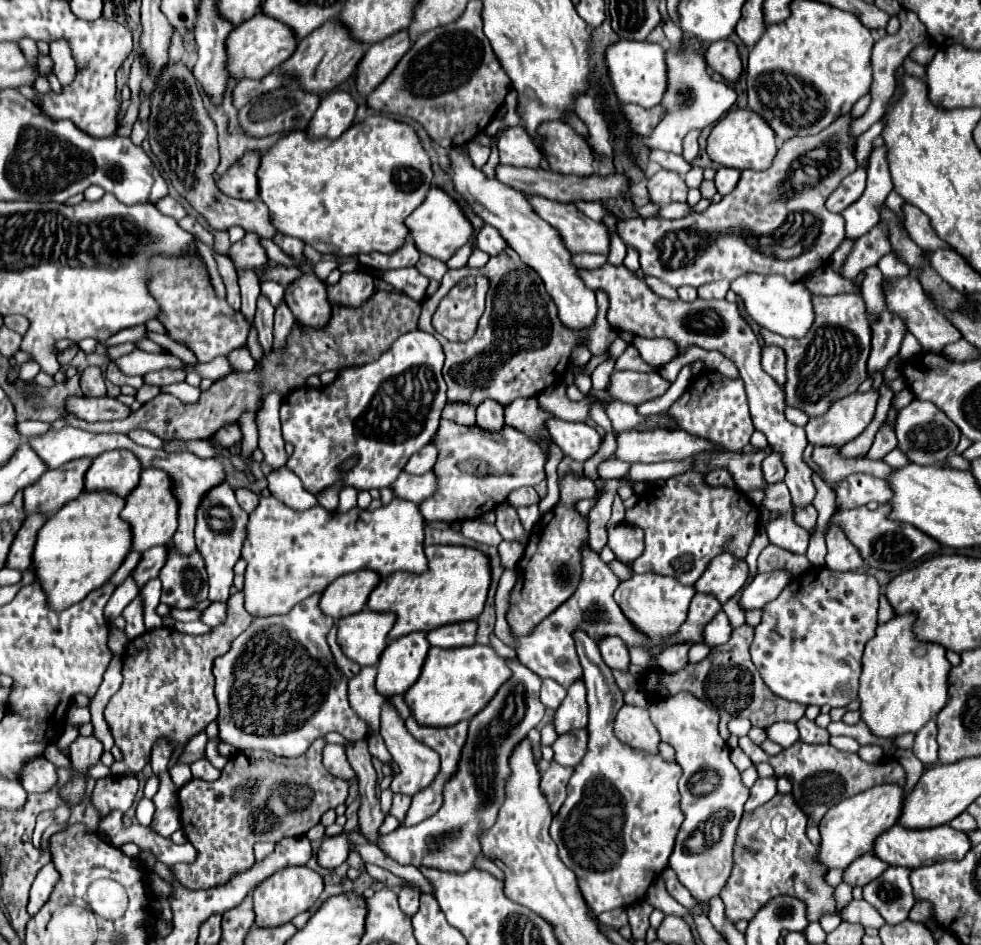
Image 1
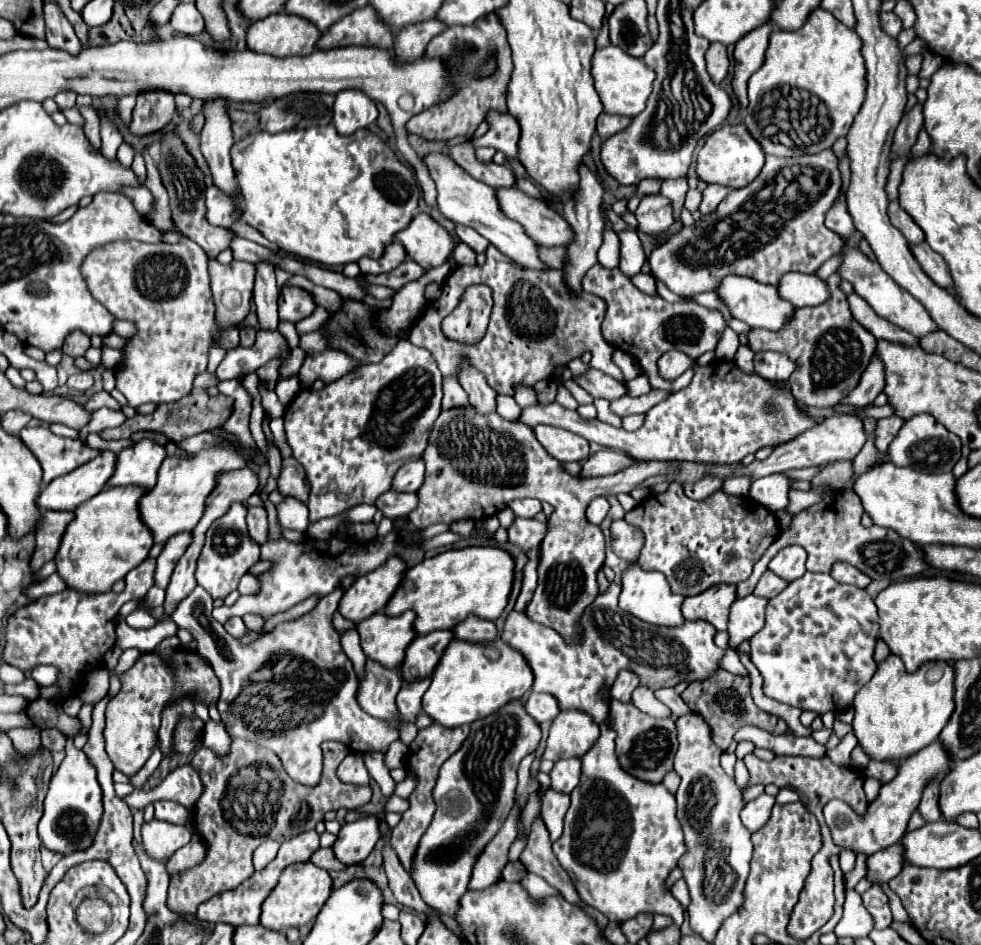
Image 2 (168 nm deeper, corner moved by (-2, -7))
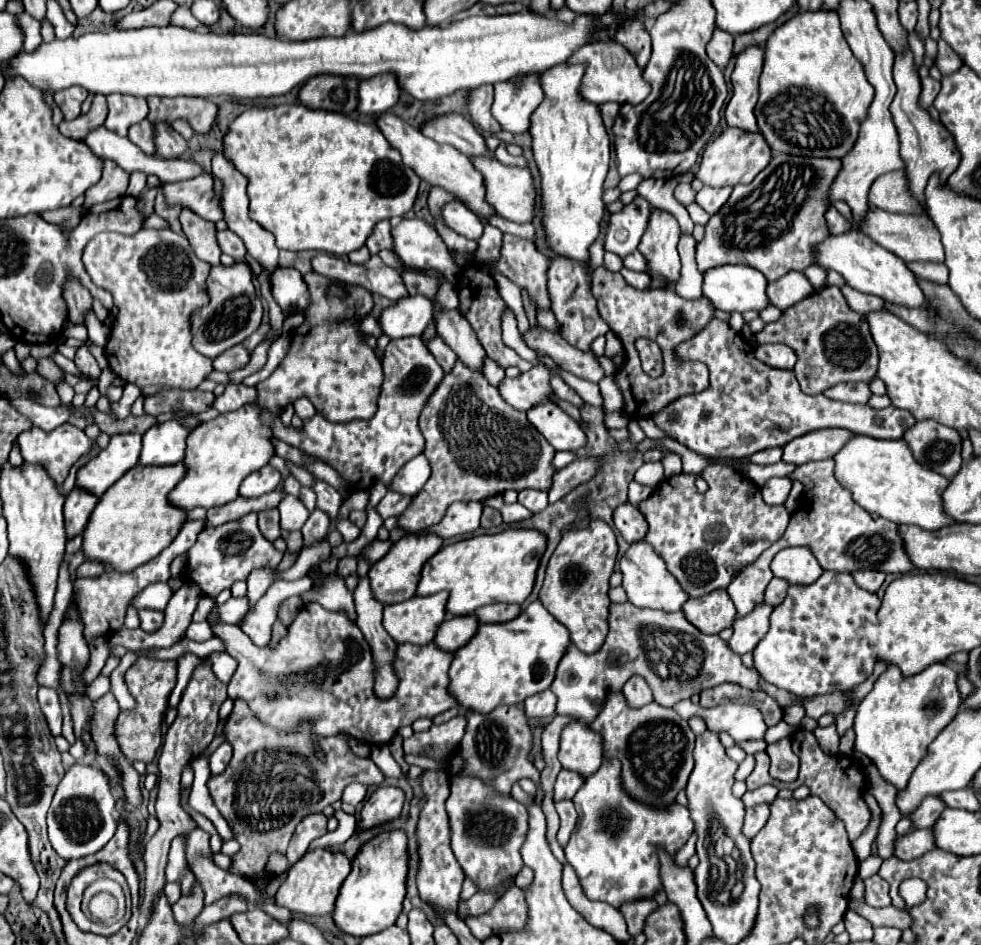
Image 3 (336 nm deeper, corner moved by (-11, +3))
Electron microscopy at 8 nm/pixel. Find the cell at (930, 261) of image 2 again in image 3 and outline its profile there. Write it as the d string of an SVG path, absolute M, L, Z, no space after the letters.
M869 209L865 217L865 227L863 231L883 245L885 249L893 251L901 259L909 261L921 261L921 263L943 263L943 245L939 239L939 231L933 227L927 215L897 215L897 213L887 213L883 209Z

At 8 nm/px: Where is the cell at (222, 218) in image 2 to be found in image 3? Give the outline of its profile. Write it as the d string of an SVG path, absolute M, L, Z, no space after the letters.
M209 173L179 183L165 183L165 195L169 203L179 203L181 207L187 205L207 221L217 223L223 219L221 197L217 195L213 185L213 175Z

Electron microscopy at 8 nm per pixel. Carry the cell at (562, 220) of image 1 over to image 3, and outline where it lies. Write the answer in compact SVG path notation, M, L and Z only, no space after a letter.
M479 157L479 159L471 159L473 165L481 171L485 185L487 185L487 201L495 207L495 211L499 215L503 215L505 219L511 219L515 223L533 223L535 219L535 187L533 187L533 177L529 173L529 169L521 169L521 167L507 167L503 163L499 163L497 159L487 159L487 157Z

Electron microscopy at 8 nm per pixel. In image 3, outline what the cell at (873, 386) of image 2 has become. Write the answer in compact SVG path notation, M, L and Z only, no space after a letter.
M839 383L823 391L823 395L845 403L867 403L871 397L871 389L869 389L869 383Z

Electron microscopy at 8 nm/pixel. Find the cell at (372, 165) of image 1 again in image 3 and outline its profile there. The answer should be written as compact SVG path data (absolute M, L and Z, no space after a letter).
M305 105L247 109L229 125L223 149L227 159L249 177L247 197L251 219L271 231L277 247L287 251L309 249L339 257L359 251L379 221L403 217L411 211L421 181L373 123L361 123L335 111L307 109Z

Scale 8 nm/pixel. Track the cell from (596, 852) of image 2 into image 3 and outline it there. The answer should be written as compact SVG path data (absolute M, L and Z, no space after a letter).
M603 759L599 771L589 775L583 787L573 797L579 821L565 847L565 857L575 869L583 893L593 901L605 901L619 909L623 903L635 899L653 899L663 891L659 879L659 847L667 847L671 857L693 835L693 821L687 807L677 801L667 811L643 807L623 795L623 779L619 779L617 759Z

